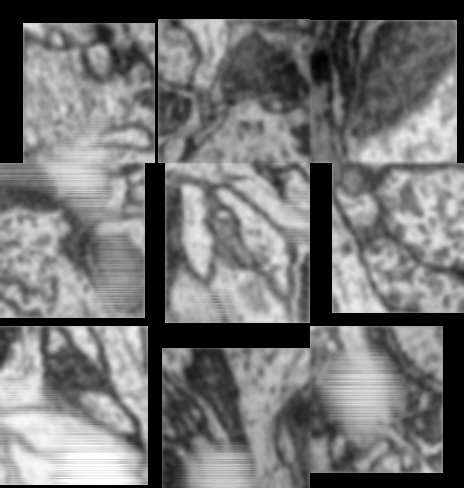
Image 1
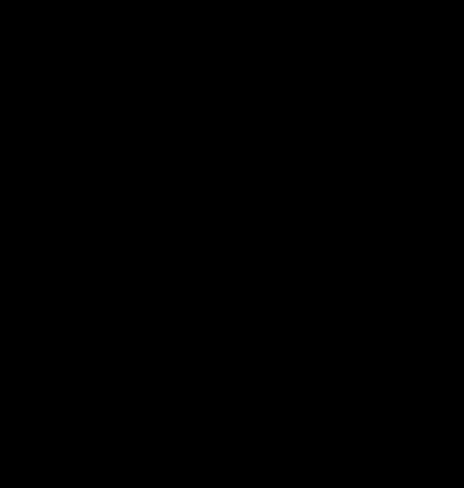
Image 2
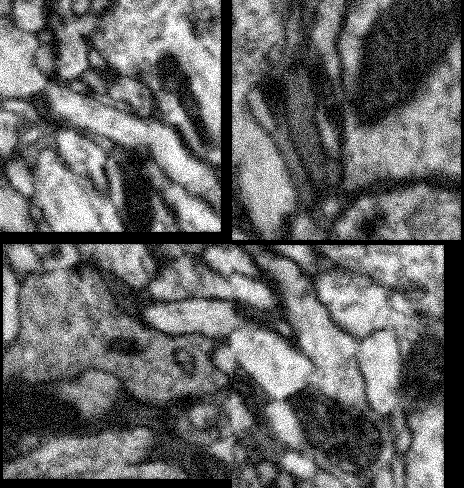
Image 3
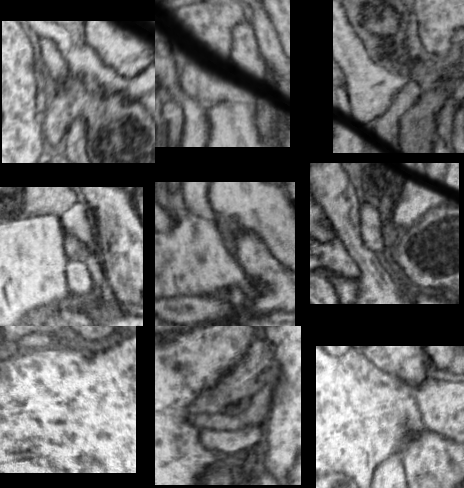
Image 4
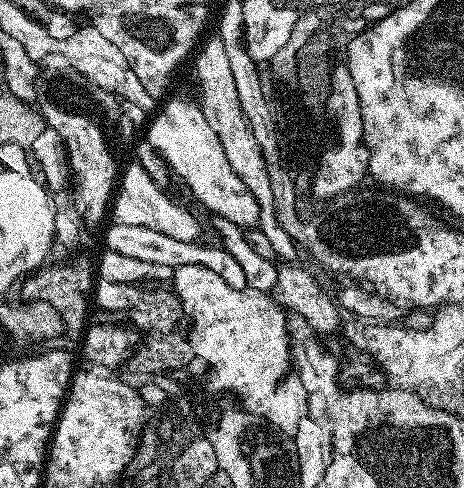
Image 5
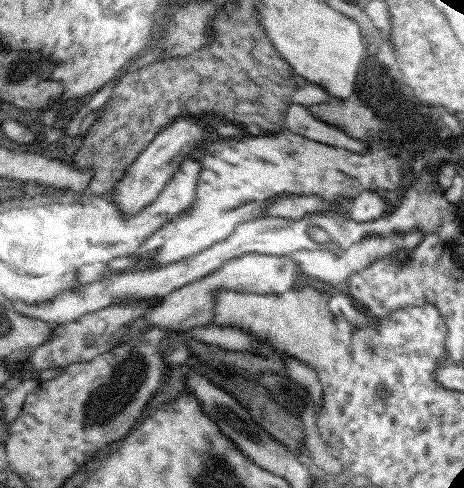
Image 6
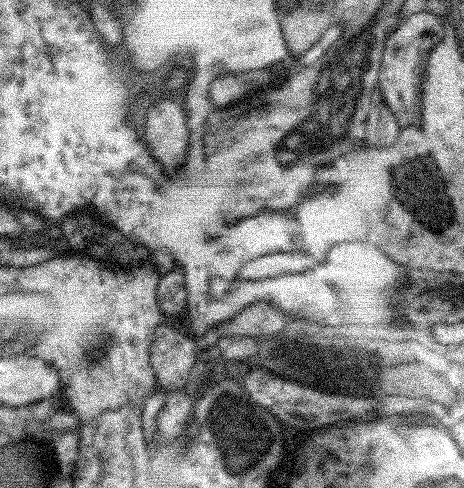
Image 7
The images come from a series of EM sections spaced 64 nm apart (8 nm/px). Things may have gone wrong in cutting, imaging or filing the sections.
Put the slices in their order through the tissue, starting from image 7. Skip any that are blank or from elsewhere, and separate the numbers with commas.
7, 4, 5, 6, 3, 1

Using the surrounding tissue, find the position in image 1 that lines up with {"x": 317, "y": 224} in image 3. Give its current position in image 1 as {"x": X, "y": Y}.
{"x": 350, "y": 186}

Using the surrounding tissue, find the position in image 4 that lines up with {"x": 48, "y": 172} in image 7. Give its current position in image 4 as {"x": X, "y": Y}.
{"x": 165, "y": 452}

